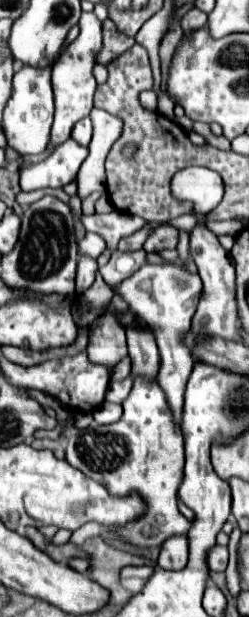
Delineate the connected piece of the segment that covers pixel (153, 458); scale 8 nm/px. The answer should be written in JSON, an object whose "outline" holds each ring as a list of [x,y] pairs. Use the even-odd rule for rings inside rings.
{"outline":[[[134,378],[134,388],[124,402],[124,414],[118,422],[100,426],[92,424],[84,430],[74,430],[68,436],[66,460],[84,472],[88,478],[102,482],[106,490],[114,496],[126,496],[130,492],[142,494],[146,498],[146,514],[138,518],[138,522],[130,522],[130,526],[122,526],[122,530],[114,530],[114,526],[98,526],[96,522],[88,522],[78,528],[70,542],[80,546],[86,538],[114,534],[122,542],[140,548],[162,546],[162,542],[174,534],[186,534],[190,524],[178,510],[178,488],[183,478],[185,463],[184,438],[182,430],[174,424],[172,412],[164,398],[162,388],[156,380]]]}

